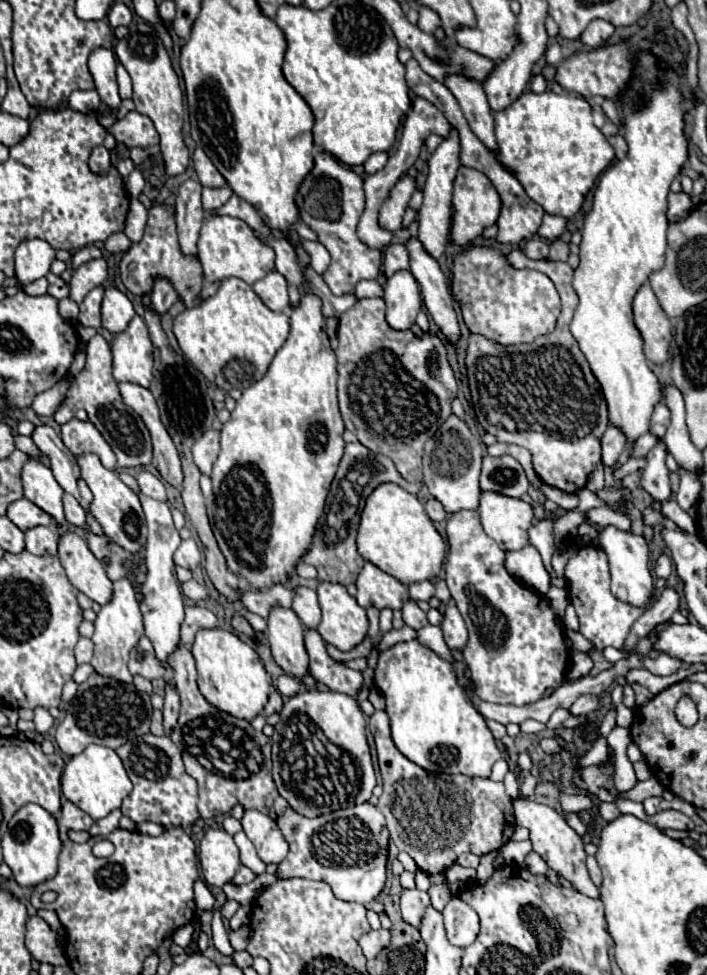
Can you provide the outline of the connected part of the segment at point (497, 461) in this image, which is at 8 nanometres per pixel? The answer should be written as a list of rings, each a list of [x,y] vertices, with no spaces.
[[[484,456],[480,474],[482,492],[498,492],[510,498],[520,498],[526,494],[528,486],[522,466],[512,456]]]

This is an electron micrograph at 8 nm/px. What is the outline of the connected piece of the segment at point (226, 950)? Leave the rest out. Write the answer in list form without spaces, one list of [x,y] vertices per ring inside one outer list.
[[[220,909],[213,912],[212,926],[212,941],[214,946],[224,955],[232,957],[235,950],[230,945],[228,931],[225,929],[222,922],[222,914]]]

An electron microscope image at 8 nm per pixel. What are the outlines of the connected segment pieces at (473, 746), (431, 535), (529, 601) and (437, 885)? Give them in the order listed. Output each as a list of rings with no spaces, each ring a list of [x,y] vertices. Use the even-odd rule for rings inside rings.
[[[418,640],[380,652],[374,686],[386,698],[394,744],[406,758],[428,772],[488,778],[492,764],[502,758],[482,714],[468,702],[452,674],[452,662],[442,660]]]
[[[380,484],[366,500],[358,528],[358,552],[404,586],[436,580],[446,556],[446,544],[422,502],[396,484]]]
[[[460,510],[452,514],[448,518],[446,530],[450,542],[450,554],[446,560],[446,584],[470,632],[470,640],[462,650],[462,656],[470,668],[474,692],[486,702],[524,706],[540,700],[546,688],[562,686],[568,666],[568,648],[564,642],[562,624],[554,616],[548,598],[530,590],[528,586],[522,586],[522,582],[508,574],[504,568],[504,550],[500,550],[498,544],[486,536],[476,510]]]
[[[430,876],[430,880],[432,880],[432,886],[430,886],[428,894],[430,894],[430,898],[432,898],[432,906],[434,906],[438,912],[442,912],[444,906],[446,906],[446,902],[450,900],[450,894],[448,894],[446,886],[442,884],[442,876]]]

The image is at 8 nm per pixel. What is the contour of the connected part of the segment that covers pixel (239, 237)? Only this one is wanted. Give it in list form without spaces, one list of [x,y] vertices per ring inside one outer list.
[[[210,216],[204,220],[202,236],[198,240],[198,258],[208,282],[236,276],[248,284],[254,284],[274,270],[274,250],[266,246],[244,220],[232,216]]]

